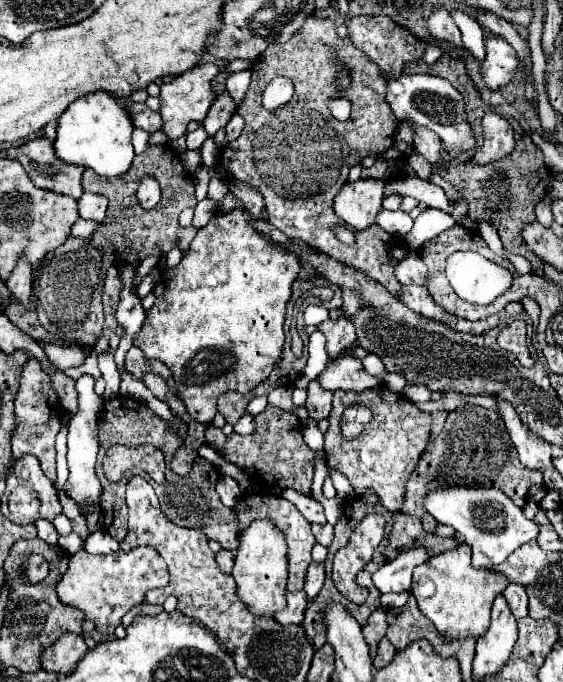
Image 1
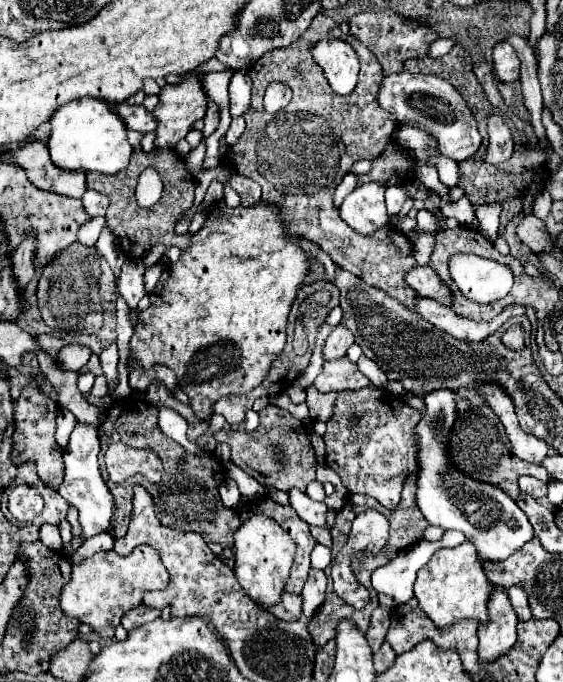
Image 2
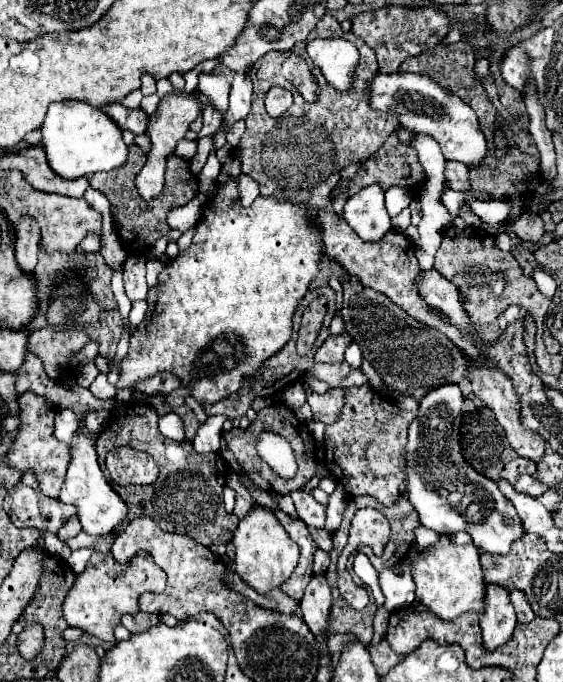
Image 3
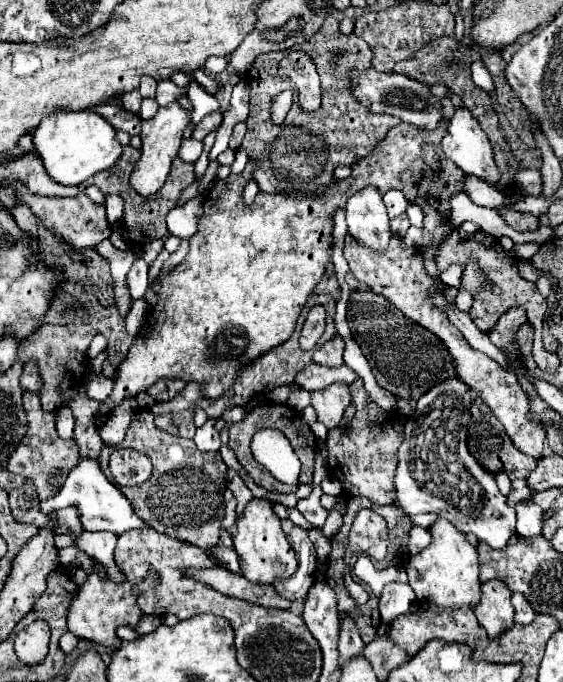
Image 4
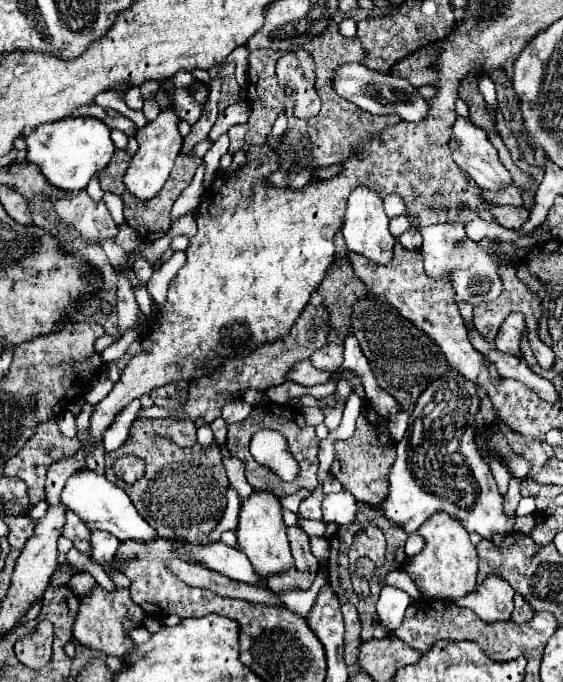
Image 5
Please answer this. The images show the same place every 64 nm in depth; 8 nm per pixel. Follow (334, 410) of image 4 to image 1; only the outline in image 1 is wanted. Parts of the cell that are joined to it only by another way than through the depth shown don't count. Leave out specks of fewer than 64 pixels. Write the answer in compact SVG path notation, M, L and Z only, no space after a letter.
M312 380L308 384L306 408L308 408L310 418L314 418L316 422L328 418L330 410L332 410L332 392L322 390L322 386L318 386L318 380Z

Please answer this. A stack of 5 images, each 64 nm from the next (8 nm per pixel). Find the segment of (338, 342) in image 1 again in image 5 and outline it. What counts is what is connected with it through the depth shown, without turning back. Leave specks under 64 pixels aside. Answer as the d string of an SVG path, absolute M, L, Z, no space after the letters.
M326 344L322 346L320 350L316 350L312 356L310 356L312 364L318 368L318 370L326 370L326 372L334 372L342 366L344 358L342 358L342 346L340 344Z

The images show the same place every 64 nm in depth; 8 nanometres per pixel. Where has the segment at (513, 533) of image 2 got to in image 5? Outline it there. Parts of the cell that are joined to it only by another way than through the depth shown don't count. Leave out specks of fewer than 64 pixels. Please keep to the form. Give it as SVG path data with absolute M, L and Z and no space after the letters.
M448 366L446 376L434 380L424 390L422 398L418 398L416 408L410 414L408 430L396 444L398 456L388 472L388 496L372 508L400 526L406 534L416 532L430 514L446 510L452 518L458 518L468 532L478 532L494 544L502 542L502 538L512 532L517 516L536 511L534 497L526 497L520 501L513 517L504 514L504 498L474 442L472 422L478 408L478 386L456 368Z

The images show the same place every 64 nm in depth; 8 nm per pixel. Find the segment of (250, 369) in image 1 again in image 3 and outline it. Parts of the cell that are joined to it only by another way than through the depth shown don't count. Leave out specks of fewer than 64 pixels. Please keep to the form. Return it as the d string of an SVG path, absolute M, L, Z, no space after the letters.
M228 178L228 182L224 186L218 186L216 194L210 198L208 206L204 208L204 214L196 226L194 238L192 238L192 246L188 248L188 252L182 252L174 262L170 260L164 270L158 276L158 284L154 288L148 290L148 312L144 322L132 332L130 338L130 348L128 354L124 356L124 360L120 362L120 380L116 383L116 388L134 388L134 384L142 382L153 377L157 373L168 371L174 376L178 376L182 380L184 386L190 388L192 396L198 402L218 402L224 400L226 396L234 394L240 386L242 380L250 378L250 374L256 374L262 364L274 356L288 340L292 334L292 316L300 304L300 298L306 296L310 282L318 276L320 270L320 260L324 256L324 244L322 244L322 230L318 230L318 224L312 220L310 210L306 210L306 206L298 206L294 202L288 200L276 200L276 198L256 198L254 204L250 208L244 208L240 204L234 204L238 200L238 178Z

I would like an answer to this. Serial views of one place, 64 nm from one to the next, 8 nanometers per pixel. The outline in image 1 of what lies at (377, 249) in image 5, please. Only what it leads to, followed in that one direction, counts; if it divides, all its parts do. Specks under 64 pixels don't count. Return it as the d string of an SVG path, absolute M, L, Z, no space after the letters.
M360 180L356 184L344 184L334 200L334 210L354 230L366 230L376 224L376 216L382 210L382 198L382 180Z

